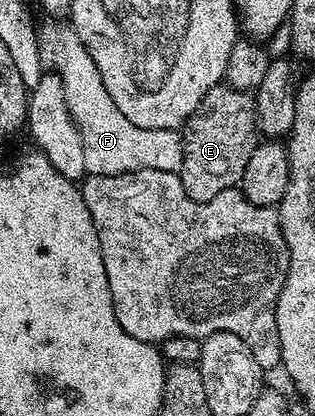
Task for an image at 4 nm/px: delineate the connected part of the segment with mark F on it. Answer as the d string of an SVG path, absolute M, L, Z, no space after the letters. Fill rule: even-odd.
M46 20L37 27L38 47L40 48L40 60L47 71L60 76L64 84L64 100L68 100L68 112L72 112L72 120L84 140L84 164L87 175L91 174L125 174L127 170L143 170L144 168L156 168L160 172L172 172L178 174L182 169L184 152L182 151L182 135L177 130L149 130L148 128L136 128L120 108L108 96L108 88L104 88L104 80L100 76L100 68L88 56L88 48L76 36L74 27L62 20Z

